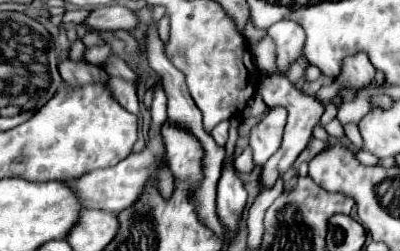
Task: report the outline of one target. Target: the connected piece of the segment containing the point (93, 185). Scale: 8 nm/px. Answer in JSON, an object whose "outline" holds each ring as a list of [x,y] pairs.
{"outline":[[[158,84],[156,94],[154,94],[154,102],[150,106],[152,124],[150,124],[150,130],[148,130],[146,146],[138,154],[130,154],[128,158],[124,158],[120,164],[116,164],[112,168],[94,170],[92,174],[86,174],[84,178],[72,180],[72,186],[76,186],[76,190],[80,190],[80,194],[84,194],[84,206],[118,214],[126,208],[132,208],[140,200],[140,196],[146,190],[146,184],[154,184],[164,200],[168,200],[172,196],[172,192],[174,192],[174,174],[164,162],[166,152],[164,152],[164,138],[162,138],[162,132],[160,132],[162,126],[164,126],[164,120],[166,120],[166,108],[168,108],[168,100],[166,100],[166,94],[164,94],[162,86]]]}

